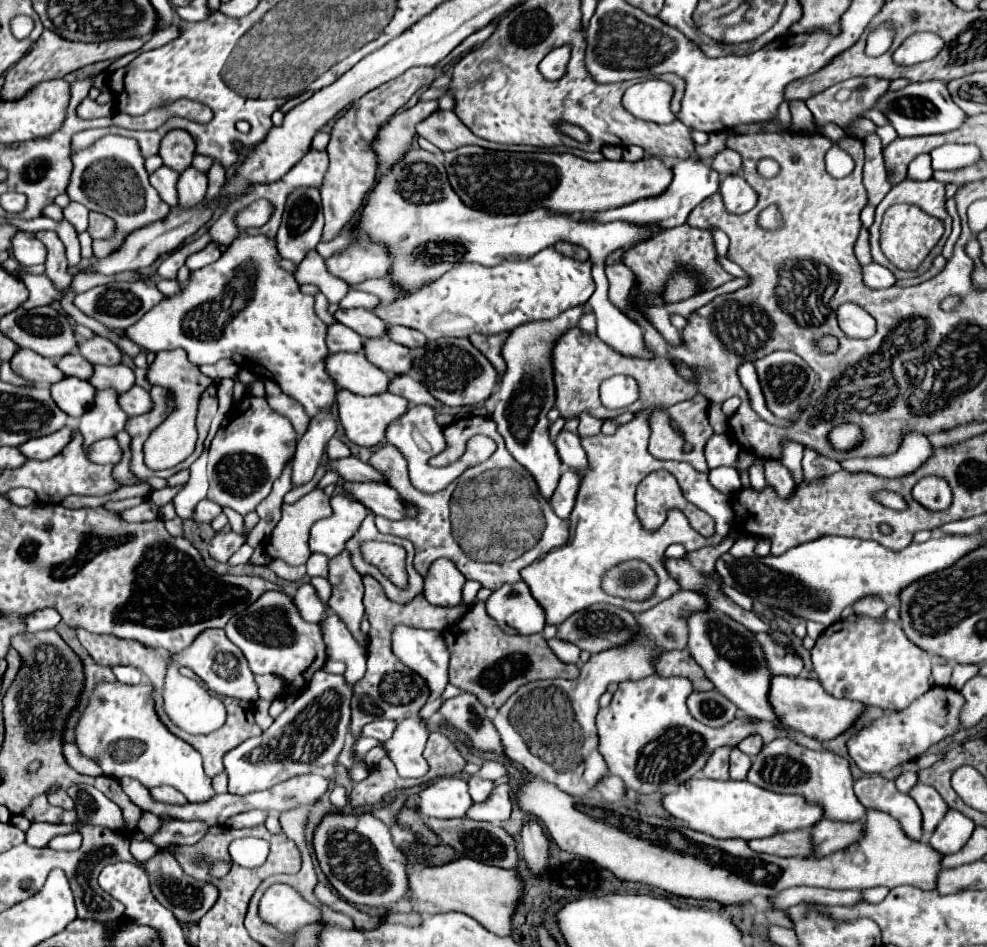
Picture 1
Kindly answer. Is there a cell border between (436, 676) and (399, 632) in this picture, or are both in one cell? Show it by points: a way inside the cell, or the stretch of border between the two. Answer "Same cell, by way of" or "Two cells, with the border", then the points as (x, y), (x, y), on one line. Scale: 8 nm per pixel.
Same cell, by way of (414, 657)

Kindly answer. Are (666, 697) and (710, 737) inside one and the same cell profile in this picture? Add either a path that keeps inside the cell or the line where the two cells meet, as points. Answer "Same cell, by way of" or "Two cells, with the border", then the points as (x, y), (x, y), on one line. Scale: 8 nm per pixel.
Same cell, by way of (676, 707)

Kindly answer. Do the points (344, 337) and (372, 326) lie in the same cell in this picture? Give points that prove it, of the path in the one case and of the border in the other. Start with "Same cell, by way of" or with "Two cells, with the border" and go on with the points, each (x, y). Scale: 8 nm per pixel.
Two cells, with the border (336, 321), (348, 326), (364, 339)

